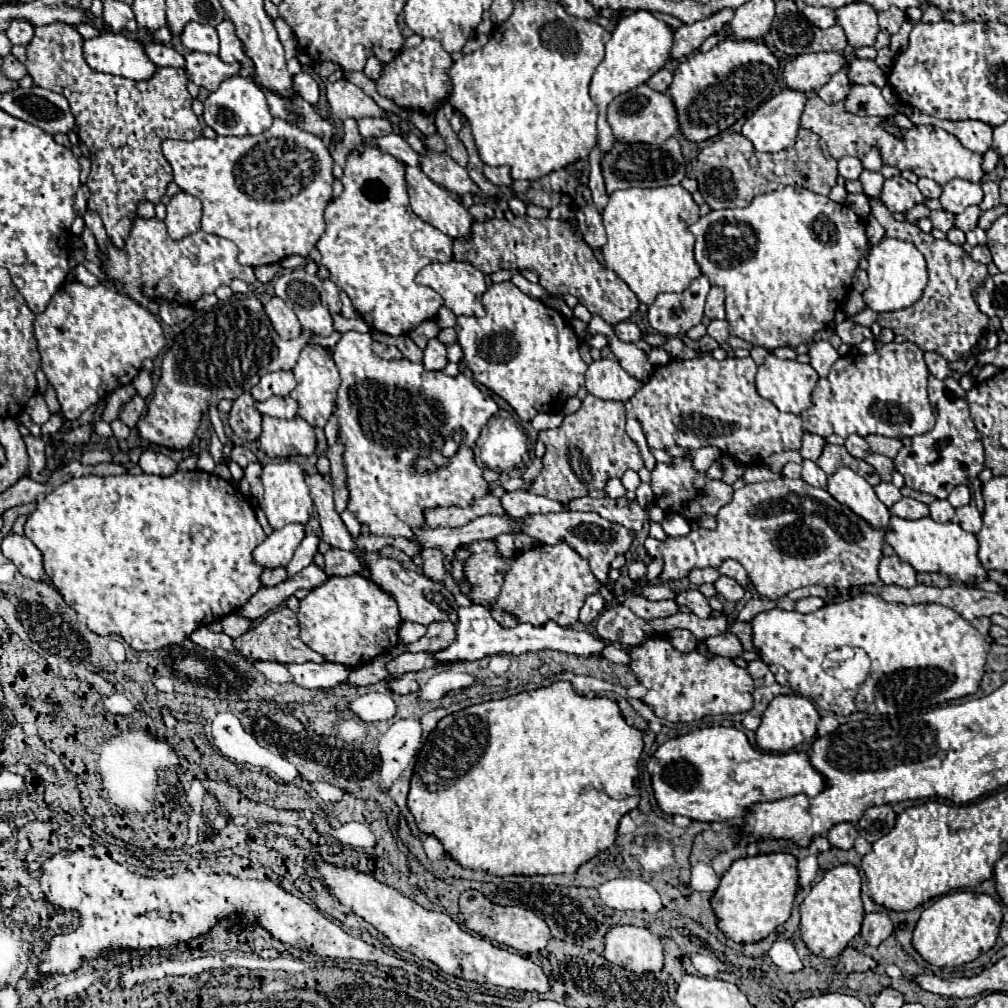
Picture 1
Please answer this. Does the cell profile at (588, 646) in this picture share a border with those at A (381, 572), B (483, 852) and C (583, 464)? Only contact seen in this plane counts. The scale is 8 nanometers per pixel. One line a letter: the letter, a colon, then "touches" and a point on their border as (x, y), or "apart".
A: touches (457, 616)
B: apart
C: apart

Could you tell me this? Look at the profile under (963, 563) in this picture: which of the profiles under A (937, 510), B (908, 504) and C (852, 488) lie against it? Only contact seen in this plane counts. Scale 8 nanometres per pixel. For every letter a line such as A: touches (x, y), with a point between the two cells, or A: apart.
A: touches (940, 521)
B: touches (910, 519)
C: touches (889, 524)

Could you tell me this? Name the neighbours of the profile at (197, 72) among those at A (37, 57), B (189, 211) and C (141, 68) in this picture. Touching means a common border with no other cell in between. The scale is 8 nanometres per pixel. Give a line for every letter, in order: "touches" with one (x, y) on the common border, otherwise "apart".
A: touches (187, 74)
B: apart
C: apart

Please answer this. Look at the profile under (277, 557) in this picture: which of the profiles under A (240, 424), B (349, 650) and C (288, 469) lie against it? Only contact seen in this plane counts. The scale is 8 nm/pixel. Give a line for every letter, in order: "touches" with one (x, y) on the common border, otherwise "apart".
A: apart
B: apart
C: touches (289, 524)

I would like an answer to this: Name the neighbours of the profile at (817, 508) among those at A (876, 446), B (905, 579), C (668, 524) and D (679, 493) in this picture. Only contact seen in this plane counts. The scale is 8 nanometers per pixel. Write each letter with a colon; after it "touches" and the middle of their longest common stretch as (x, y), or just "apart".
A: apart
B: touches (877, 569)
C: touches (683, 534)
D: touches (725, 504)

